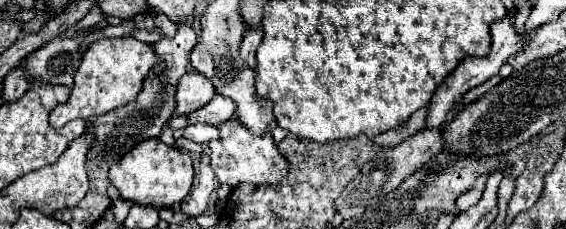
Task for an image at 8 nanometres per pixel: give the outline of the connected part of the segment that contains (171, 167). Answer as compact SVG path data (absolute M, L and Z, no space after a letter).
M159 138L137 144L109 168L109 180L125 200L133 200L137 204L147 204L155 208L169 208L173 204L179 204L189 194L193 176L195 170L191 156L175 146L161 142Z

